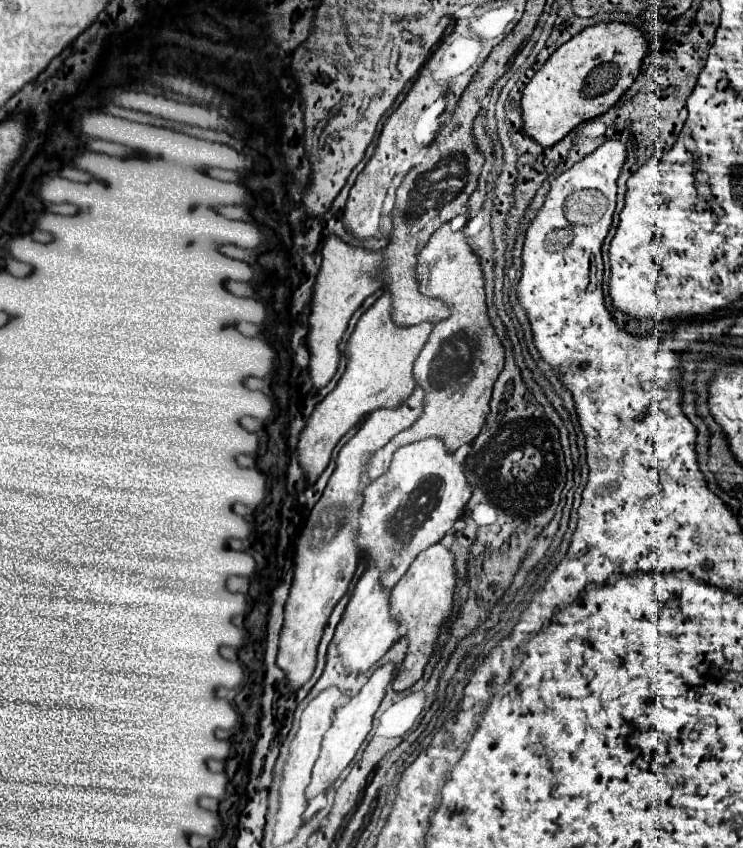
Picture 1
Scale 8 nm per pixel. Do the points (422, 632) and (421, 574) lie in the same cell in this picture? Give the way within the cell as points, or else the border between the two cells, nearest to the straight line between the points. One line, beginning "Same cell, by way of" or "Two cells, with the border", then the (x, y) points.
Same cell, by way of (427, 603)

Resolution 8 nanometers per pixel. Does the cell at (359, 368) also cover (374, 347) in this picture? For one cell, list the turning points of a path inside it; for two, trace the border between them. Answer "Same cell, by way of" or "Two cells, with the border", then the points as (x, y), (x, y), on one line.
Same cell, by way of (361, 359)

